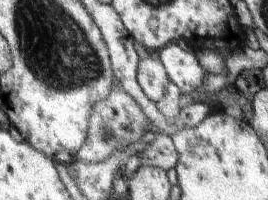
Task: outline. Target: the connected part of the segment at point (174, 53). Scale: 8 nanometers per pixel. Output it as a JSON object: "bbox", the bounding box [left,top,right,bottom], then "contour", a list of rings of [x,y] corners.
{"bbox":[159,43,206,93],"contour":[[[171,43],[159,50],[159,57],[167,69],[172,82],[180,92],[191,93],[202,90],[206,76],[193,51],[183,50],[177,43]]]}

